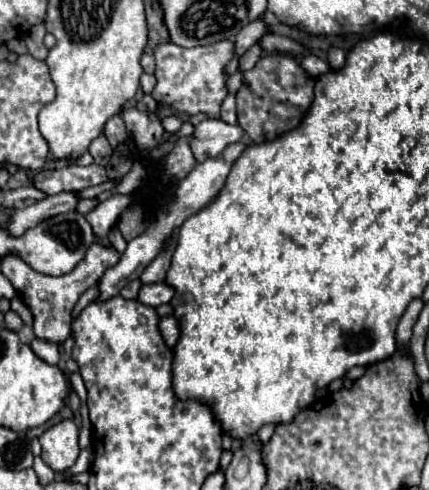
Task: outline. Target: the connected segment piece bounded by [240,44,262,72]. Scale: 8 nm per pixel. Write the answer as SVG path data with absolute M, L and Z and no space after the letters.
M254 44L242 58L240 58L240 72L246 72L246 70L250 70L256 62L258 62L258 58L262 56L262 48L258 46L258 44Z

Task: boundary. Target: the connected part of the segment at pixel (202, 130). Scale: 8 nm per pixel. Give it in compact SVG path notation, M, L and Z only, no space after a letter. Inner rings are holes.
M208 118L196 126L190 146L196 160L204 162L206 158L218 156L228 144L238 142L242 134L244 130L238 124L226 124L218 118Z

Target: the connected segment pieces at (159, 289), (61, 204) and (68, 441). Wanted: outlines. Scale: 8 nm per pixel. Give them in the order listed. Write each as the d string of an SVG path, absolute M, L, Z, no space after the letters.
M158 282L158 284L144 284L138 292L138 300L146 306L160 306L160 304L166 304L170 302L170 298L174 296L174 290L170 286L166 286L164 282Z
M62 192L62 194L56 194L56 196L48 196L40 202L36 202L34 206L28 206L28 208L22 208L22 210L16 210L6 226L6 232L14 238L22 236L26 230L38 226L40 222L56 216L56 214L62 214L62 212L70 212L74 210L78 204L78 196L74 192Z
M62 420L40 436L42 460L54 470L68 470L78 458L78 426L72 420Z

